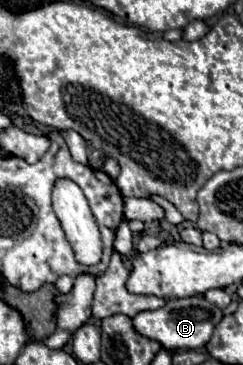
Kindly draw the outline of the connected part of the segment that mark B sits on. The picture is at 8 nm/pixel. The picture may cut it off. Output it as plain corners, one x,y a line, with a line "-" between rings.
192,297
192,299
168,299
164,307
154,311
140,311
136,317
132,317
132,327
138,335
158,341
164,349
200,349
208,343
212,337
214,327
220,323
224,313
208,303
204,297

